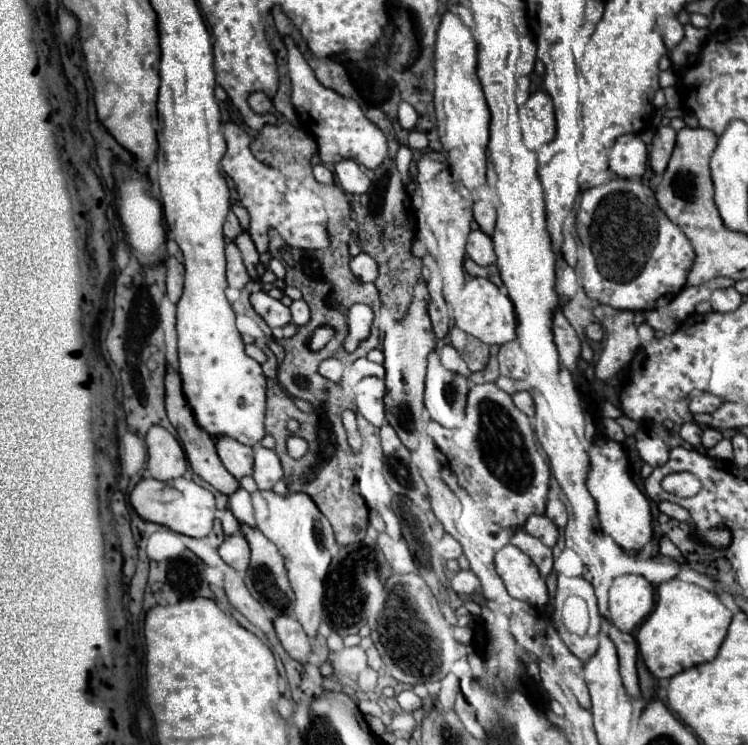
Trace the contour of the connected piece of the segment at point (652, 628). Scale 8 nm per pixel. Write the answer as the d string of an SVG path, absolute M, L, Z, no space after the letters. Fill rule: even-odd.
M674 577L658 587L656 607L636 633L640 655L654 677L672 677L682 669L712 661L726 637L730 621L732 611L714 593Z

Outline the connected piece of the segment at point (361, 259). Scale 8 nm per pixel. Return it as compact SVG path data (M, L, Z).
M360 253L352 257L350 269L360 281L374 281L378 276L378 265L368 253Z

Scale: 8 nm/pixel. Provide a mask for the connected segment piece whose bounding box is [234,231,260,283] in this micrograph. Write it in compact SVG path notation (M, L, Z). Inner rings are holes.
M242 231L242 233L236 237L236 241L234 241L234 243L238 245L238 249L240 249L242 257L244 257L244 265L246 265L246 269L248 269L250 277L252 277L256 283L260 283L258 273L256 273L256 265L258 265L258 251L256 251L256 247L254 247L254 243L252 243L250 235L248 235L246 231Z

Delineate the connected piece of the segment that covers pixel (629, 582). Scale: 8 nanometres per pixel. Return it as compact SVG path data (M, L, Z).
M620 575L610 587L610 617L612 623L632 633L654 607L654 587L642 575Z

